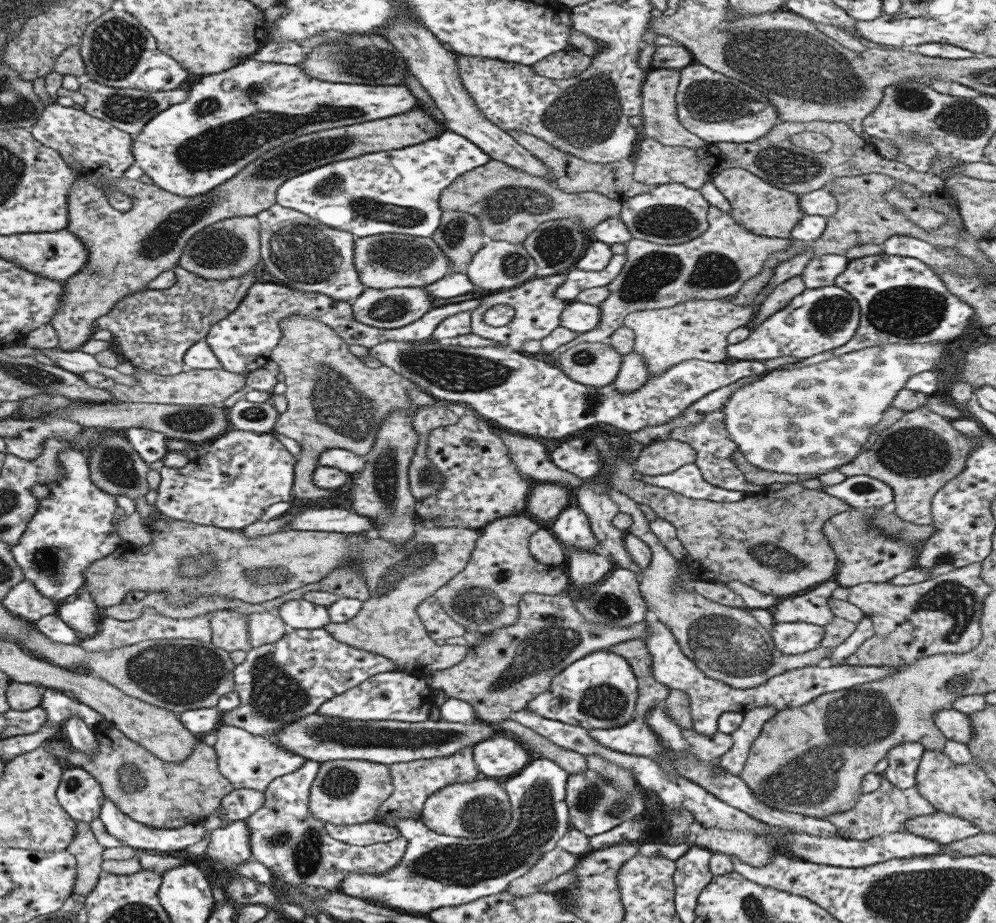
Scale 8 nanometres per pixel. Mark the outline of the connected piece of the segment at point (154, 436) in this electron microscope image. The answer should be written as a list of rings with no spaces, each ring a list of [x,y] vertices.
[[[129,428],[124,430],[123,434],[148,465],[158,460],[162,461],[169,451],[166,446],[168,439],[161,432],[147,428]]]

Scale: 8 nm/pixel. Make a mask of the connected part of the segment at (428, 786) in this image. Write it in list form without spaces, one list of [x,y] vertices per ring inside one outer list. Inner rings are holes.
[[[472,746],[461,748],[456,754],[450,756],[394,763],[389,765],[389,773],[393,780],[393,793],[382,802],[374,821],[384,822],[391,826],[393,826],[392,821],[400,821],[400,819],[421,820],[426,799],[434,794],[434,791],[451,784],[471,783],[482,777],[473,759]]]

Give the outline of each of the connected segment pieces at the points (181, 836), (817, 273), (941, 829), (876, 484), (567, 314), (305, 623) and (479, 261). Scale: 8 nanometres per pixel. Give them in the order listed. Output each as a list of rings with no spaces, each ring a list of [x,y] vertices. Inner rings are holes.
[[[108,797],[103,798],[104,804],[100,808],[99,819],[104,823],[106,832],[116,840],[124,843],[126,847],[139,849],[140,851],[156,850],[164,853],[172,854],[176,851],[185,851],[186,848],[201,841],[205,834],[206,828],[201,824],[186,825],[180,828],[168,830],[168,828],[154,828],[144,824],[138,824],[131,820],[126,814],[123,814]]]
[[[827,254],[811,258],[802,271],[801,277],[808,288],[834,285],[838,275],[845,271],[849,258],[846,255]]]
[[[938,810],[932,815],[916,816],[908,820],[906,832],[946,845],[979,834],[980,827],[972,826],[964,818]]]
[[[865,475],[847,477],[839,484],[826,485],[818,490],[838,497],[854,509],[883,507],[894,500],[890,486],[881,480]]]
[[[572,300],[560,314],[560,327],[576,333],[590,332],[600,324],[600,317],[599,305]]]
[[[304,598],[284,602],[276,614],[289,629],[312,630],[330,623],[328,608],[307,602]]]
[[[487,240],[474,255],[466,270],[466,276],[479,290],[504,291],[524,284],[535,276],[535,260],[526,252],[522,244],[510,244],[505,240]]]

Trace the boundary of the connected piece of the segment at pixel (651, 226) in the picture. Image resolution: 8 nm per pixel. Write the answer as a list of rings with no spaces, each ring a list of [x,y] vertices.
[[[660,184],[650,192],[628,198],[621,203],[620,218],[628,227],[632,239],[647,240],[654,244],[684,244],[708,230],[708,209],[711,204],[701,191],[685,184]]]

